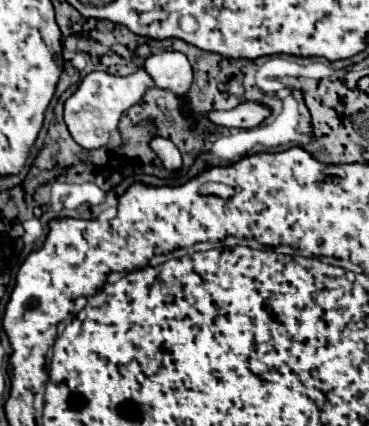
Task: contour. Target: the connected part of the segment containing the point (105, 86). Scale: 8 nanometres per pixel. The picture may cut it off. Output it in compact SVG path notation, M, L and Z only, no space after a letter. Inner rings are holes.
M143 66L137 68L137 72L133 72L129 76L111 76L107 72L91 72L79 84L77 92L65 102L63 118L65 118L67 130L71 132L73 140L85 150L105 146L111 132L117 130L121 114L127 108L139 104L141 98L145 96L145 92L149 88L153 88L153 86L155 86L155 82L153 82L153 78L147 74L147 70Z

